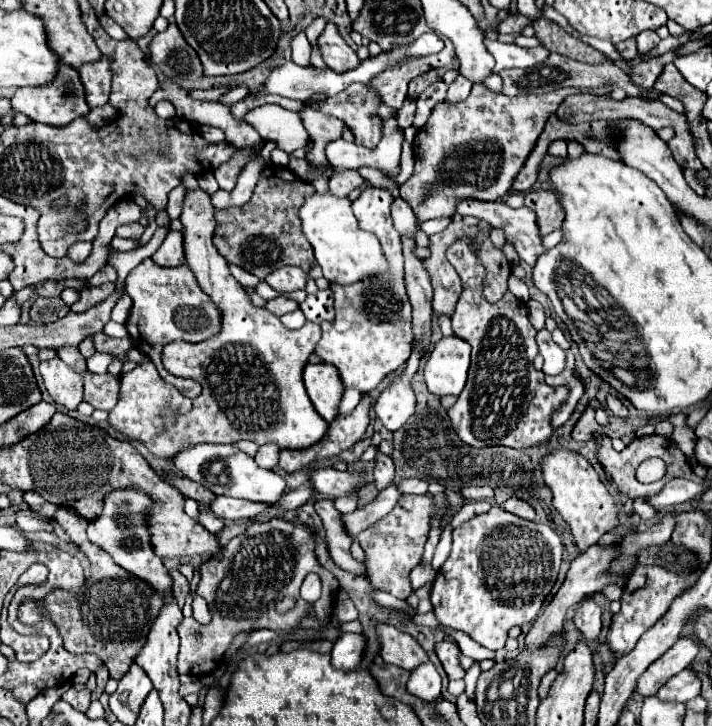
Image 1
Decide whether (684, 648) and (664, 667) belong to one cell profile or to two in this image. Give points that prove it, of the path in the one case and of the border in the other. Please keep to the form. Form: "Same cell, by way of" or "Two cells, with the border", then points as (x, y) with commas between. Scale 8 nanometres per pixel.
Same cell, by way of (673, 662)

